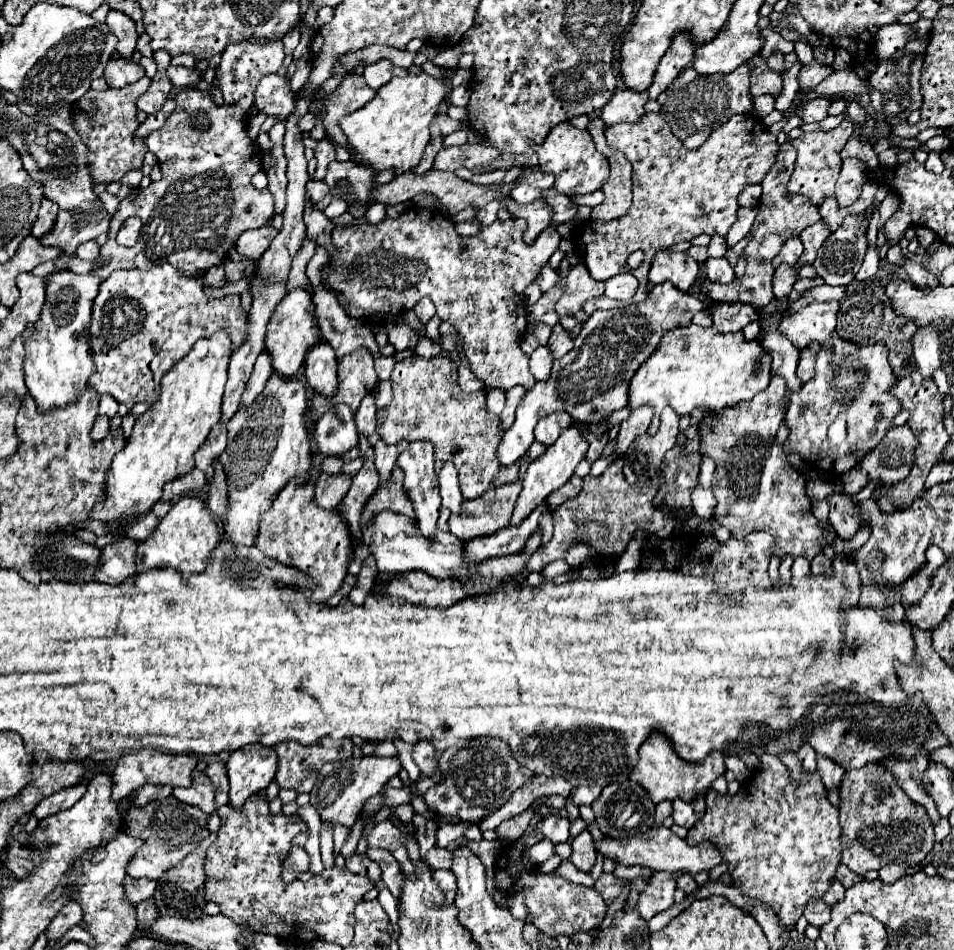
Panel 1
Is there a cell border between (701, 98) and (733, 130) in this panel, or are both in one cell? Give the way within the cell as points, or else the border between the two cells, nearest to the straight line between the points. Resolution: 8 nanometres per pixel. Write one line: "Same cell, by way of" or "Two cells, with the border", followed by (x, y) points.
Two cells, with the border (695, 148), (701, 147), (711, 135), (711, 132), (715, 131), (715, 128), (727, 123), (730, 117), (739, 114), (749, 114)

